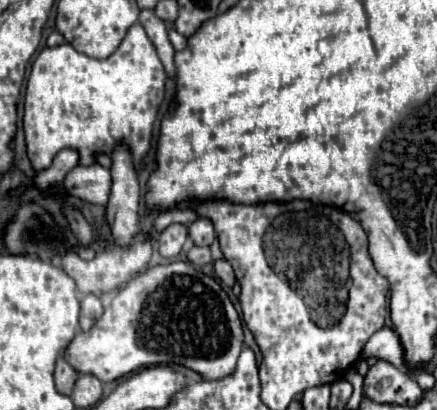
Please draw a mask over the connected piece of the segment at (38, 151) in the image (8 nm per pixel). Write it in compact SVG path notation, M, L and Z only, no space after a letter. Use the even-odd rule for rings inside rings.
M134 24L118 50L104 58L96 60L86 54L76 52L70 44L60 44L54 48L44 48L30 70L24 98L24 136L28 146L28 160L34 170L44 170L52 164L56 152L70 148L80 154L80 166L90 166L96 162L98 154L112 154L116 146L126 146L132 154L134 168L144 168L146 154L150 152L152 128L158 116L160 104L164 100L166 72L158 58L154 44L148 40L148 34L140 24Z

